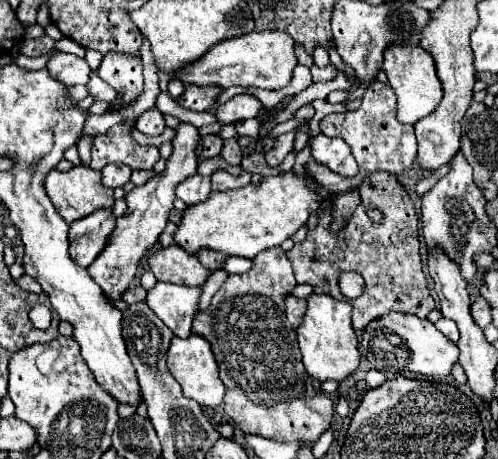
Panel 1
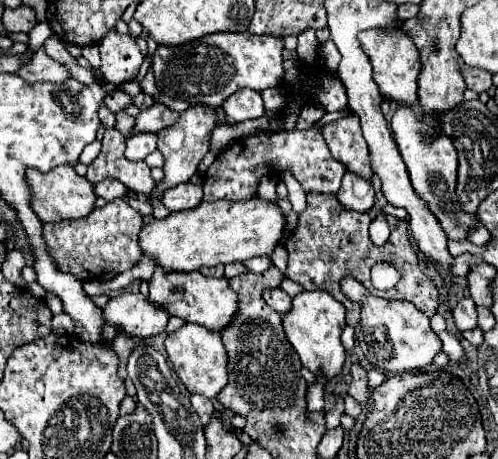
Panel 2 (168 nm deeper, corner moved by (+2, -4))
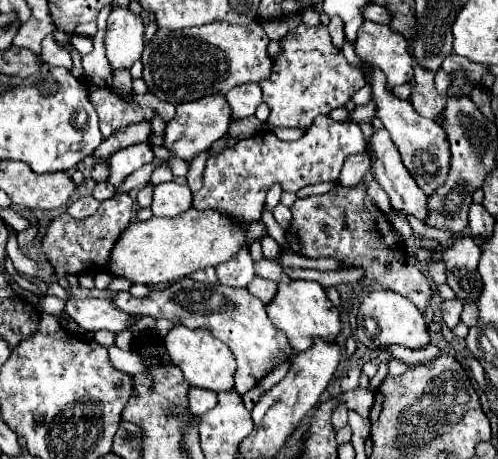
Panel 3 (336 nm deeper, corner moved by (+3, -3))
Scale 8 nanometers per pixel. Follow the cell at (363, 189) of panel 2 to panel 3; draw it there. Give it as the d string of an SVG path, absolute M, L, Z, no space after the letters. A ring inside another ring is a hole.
M358 153L346 157L340 173L340 185L344 187L354 187L362 181L366 171L370 169L370 155L368 153Z

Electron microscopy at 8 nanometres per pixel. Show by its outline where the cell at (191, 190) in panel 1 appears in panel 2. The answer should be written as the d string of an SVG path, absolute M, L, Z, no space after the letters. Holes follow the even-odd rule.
M187 182L187 184L181 184L181 186L169 188L167 194L165 194L165 198L163 198L163 204L169 210L175 212L175 210L195 208L201 200L203 200L203 188L201 188L201 184Z

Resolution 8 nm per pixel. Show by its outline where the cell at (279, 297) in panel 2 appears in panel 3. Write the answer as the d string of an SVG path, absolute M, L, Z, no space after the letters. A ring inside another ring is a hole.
M254 277L254 279L252 279L248 285L246 285L246 289L248 289L252 295L260 297L264 303L268 303L268 301L272 301L272 297L274 297L276 283L272 283L272 281L268 281L268 279Z

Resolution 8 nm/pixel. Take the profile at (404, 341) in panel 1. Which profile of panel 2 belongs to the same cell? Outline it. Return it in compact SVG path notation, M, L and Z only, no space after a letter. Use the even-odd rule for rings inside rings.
M345 276L341 280L341 290L347 298L359 302L361 322L355 328L357 344L365 354L367 362L385 376L403 372L423 372L433 362L433 358L443 350L441 340L429 326L429 318L421 314L417 308L413 308L413 304L401 300L375 298L353 276Z

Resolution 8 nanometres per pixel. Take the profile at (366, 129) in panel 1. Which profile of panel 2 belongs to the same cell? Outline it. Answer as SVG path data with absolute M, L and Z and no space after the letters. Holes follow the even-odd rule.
M347 114L335 122L323 126L323 138L339 162L347 166L349 172L359 174L361 178L371 178L371 162L369 162L369 146L361 132L361 122L357 114Z

